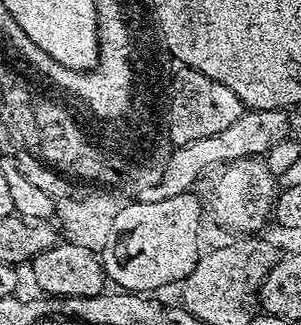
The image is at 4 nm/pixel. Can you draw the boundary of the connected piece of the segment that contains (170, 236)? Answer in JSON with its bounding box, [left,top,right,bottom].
[102,191,202,294]

